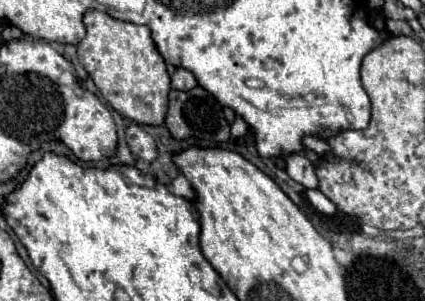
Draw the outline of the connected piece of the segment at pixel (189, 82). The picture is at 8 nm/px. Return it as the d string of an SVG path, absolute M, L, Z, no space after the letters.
M176 68L174 76L172 76L172 88L176 88L176 90L192 90L196 84L198 82L196 82L196 78L194 78L194 74L190 70Z

